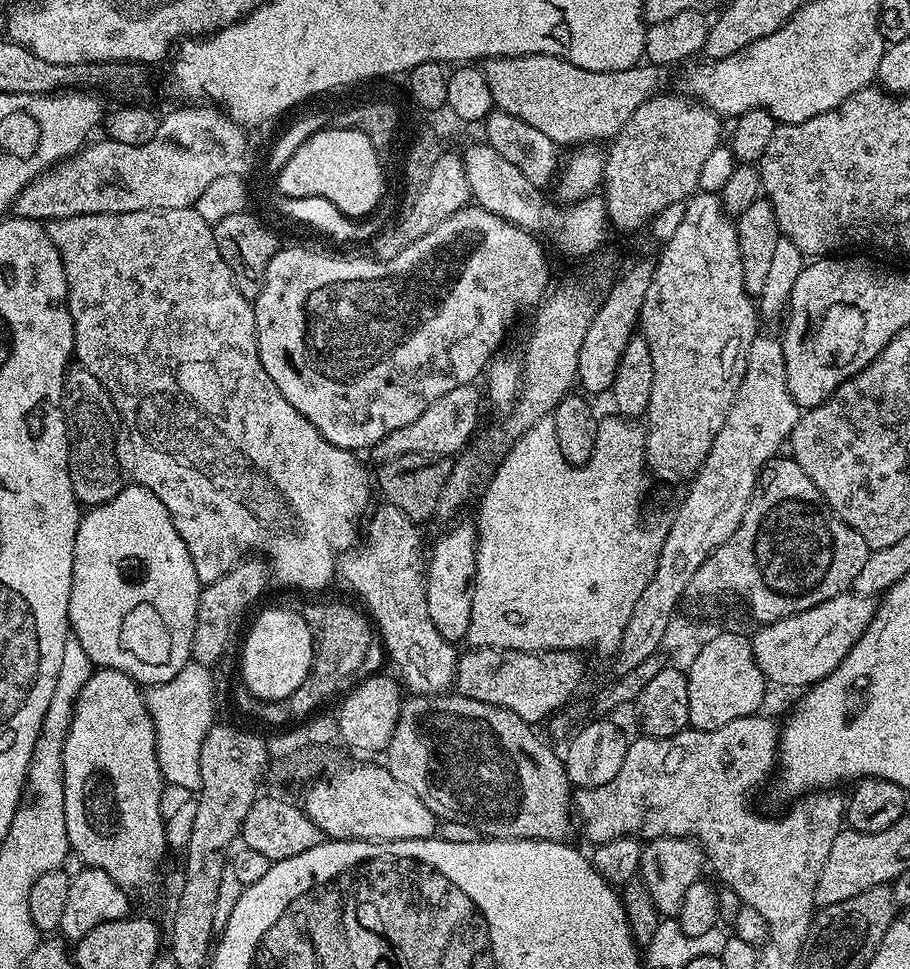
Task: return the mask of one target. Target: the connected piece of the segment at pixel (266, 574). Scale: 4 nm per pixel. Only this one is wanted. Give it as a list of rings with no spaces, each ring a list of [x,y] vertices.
[[[244,558],[229,572],[222,574],[222,578],[201,587],[192,643],[192,660],[195,663],[216,666],[228,648],[228,639],[232,636],[236,619],[267,590],[268,580],[270,581],[270,568],[263,559]]]

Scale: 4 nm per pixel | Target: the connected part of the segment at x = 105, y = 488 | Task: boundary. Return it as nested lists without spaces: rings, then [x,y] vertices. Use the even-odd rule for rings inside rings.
[[[79,366],[69,367],[64,375],[64,421],[68,427],[68,469],[74,494],[81,505],[95,506],[110,502],[122,491],[130,480],[130,449],[128,447],[128,430],[102,382],[90,374],[90,370]]]

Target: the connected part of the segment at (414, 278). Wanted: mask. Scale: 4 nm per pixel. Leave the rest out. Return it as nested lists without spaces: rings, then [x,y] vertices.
[[[469,206],[450,214],[446,222],[438,222],[438,226],[434,226],[434,230],[426,234],[426,238],[418,238],[418,242],[406,246],[389,260],[377,260],[371,255],[368,257],[363,254],[336,257],[328,250],[315,252],[312,248],[277,247],[274,258],[270,258],[270,266],[266,266],[260,292],[254,301],[256,341],[262,366],[266,374],[274,378],[274,386],[282,390],[282,398],[286,398],[286,402],[290,402],[294,410],[310,418],[310,422],[314,422],[314,426],[318,426],[320,433],[330,442],[334,442],[334,446],[349,450],[371,449],[373,444],[386,438],[386,434],[394,434],[394,430],[410,426],[410,422],[421,416],[426,406],[438,402],[442,394],[450,394],[450,390],[479,381],[479,376],[481,379],[485,375],[488,365],[503,349],[500,347],[516,320],[516,311],[519,308],[535,309],[549,291],[548,256],[539,242],[541,241],[533,233],[508,223],[498,214],[479,206]]]

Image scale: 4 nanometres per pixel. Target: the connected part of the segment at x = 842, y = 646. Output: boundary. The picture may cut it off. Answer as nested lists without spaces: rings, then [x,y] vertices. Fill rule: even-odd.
[[[851,590],[838,594],[802,614],[787,616],[774,622],[757,627],[750,639],[754,658],[769,685],[781,684],[784,688],[807,689],[835,670],[842,658],[862,638],[876,613],[877,601],[871,596],[860,596]]]

